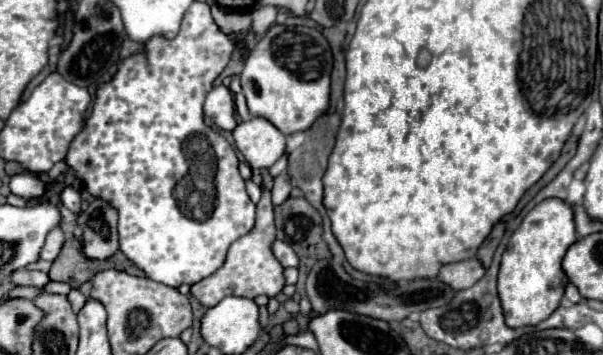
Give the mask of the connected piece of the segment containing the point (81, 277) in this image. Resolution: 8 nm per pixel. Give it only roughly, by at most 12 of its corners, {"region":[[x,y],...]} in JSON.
{"region":[[67,240],[53,260],[49,280],[79,288],[93,276],[95,262]]}

